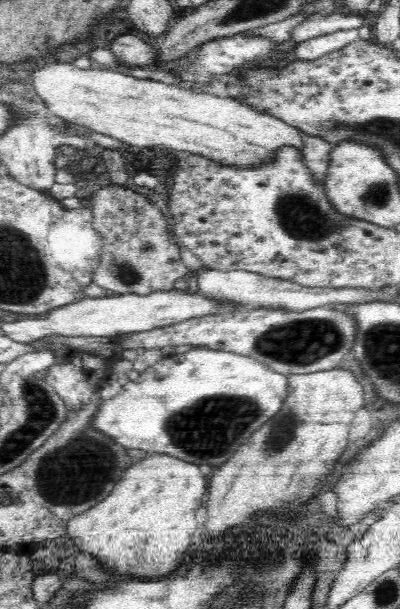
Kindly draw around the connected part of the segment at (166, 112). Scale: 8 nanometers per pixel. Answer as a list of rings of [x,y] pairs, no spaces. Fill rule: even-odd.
[[[73,63],[45,64],[31,75],[29,82],[47,106],[51,118],[80,126],[123,141],[125,144],[156,149],[175,149],[180,155],[191,153],[235,167],[255,167],[275,157],[279,147],[292,145],[303,150],[301,130],[262,111],[255,111],[235,98],[218,97],[207,91],[194,91],[184,85],[166,85],[149,79],[136,79],[115,68],[79,69]]]

